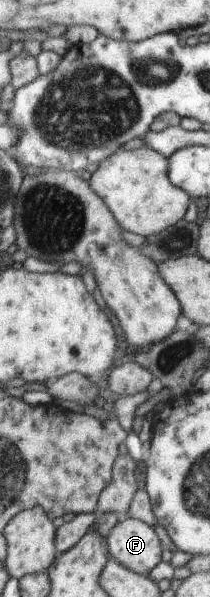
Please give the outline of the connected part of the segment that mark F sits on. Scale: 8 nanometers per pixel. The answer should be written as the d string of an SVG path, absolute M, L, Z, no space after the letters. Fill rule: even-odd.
M134 517L119 518L109 535L109 553L135 573L146 573L161 563L161 543L150 525Z

